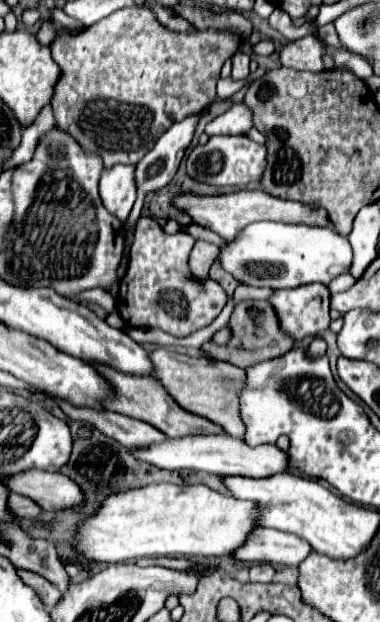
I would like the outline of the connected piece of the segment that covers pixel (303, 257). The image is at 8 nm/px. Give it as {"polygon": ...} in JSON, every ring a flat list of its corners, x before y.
{"polygon":[[280,222,248,224,232,242,220,248,216,258,220,268,232,274,244,286,258,288,298,288,302,284,330,284,336,276,346,274,352,264,352,246,348,238,338,236,332,228,292,226]]}

